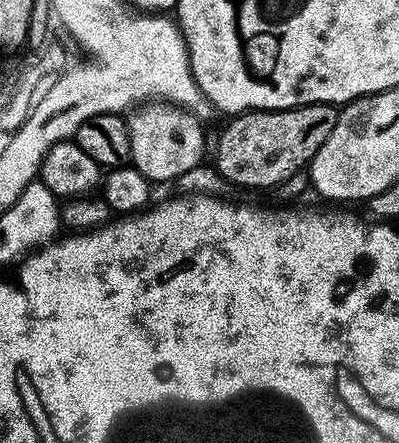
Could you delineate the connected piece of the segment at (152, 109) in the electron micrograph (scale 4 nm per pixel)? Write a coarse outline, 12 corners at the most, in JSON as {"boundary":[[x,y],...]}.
{"boundary":[[142,107],[128,121],[130,163],[150,183],[204,161],[192,111]]}

